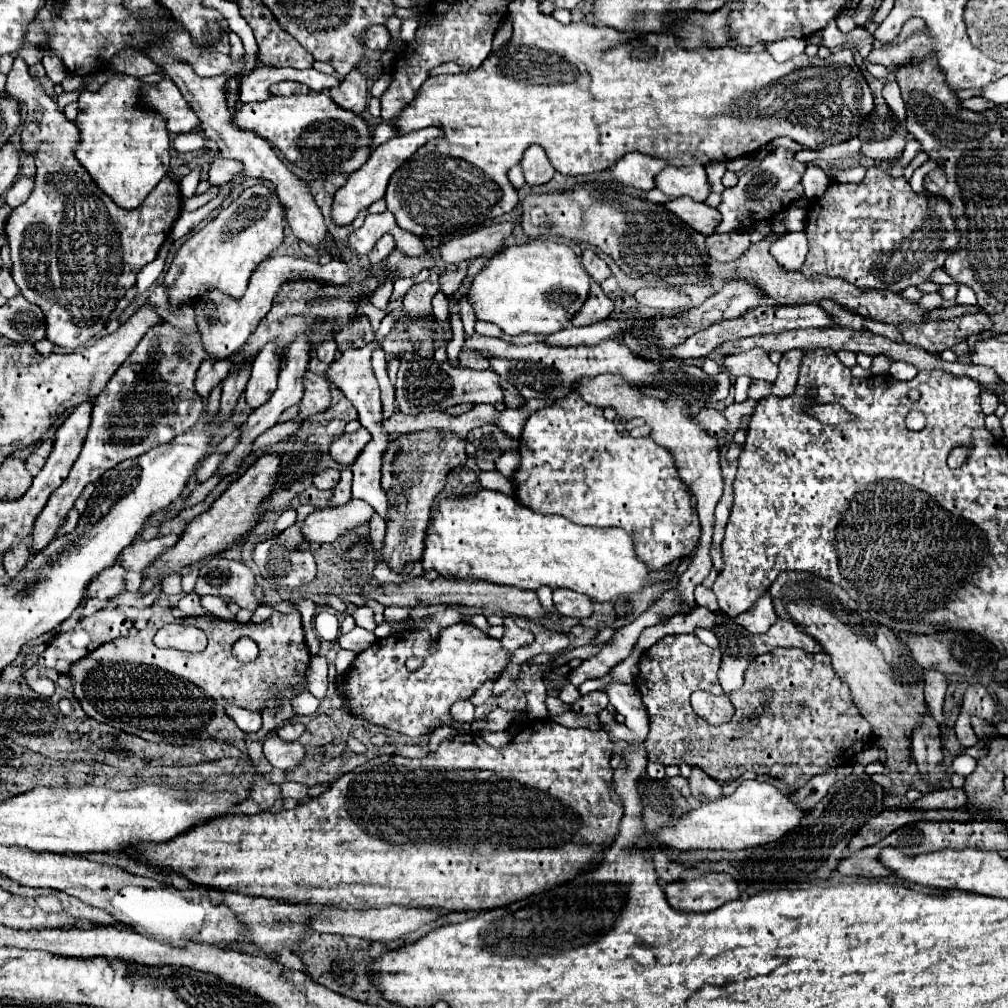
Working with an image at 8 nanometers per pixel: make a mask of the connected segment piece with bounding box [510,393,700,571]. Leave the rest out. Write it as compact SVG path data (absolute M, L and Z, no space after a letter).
M578 393L532 413L520 435L520 467L510 479L516 487L516 499L538 513L562 515L578 525L622 527L632 533L638 555L660 571L674 559L692 555L700 539L700 521L688 487L680 481L672 455L650 437L630 437L618 433L612 421L606 421L602 409L586 403Z

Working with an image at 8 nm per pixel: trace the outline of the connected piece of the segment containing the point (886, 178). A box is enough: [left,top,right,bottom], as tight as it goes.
[802,161,958,291]

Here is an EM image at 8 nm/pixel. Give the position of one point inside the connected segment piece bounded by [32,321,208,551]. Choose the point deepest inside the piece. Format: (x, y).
(152, 396)

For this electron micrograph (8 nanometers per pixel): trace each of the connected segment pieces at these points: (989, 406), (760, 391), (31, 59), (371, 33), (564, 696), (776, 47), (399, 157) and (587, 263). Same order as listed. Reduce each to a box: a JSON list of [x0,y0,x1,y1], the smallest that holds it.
[[982,389,998,415],[747,381,772,401],[18,45,44,65],[366,25,390,51],[558,683,580,703],[766,39,806,61],[332,127,444,225],[582,249,610,283]]

